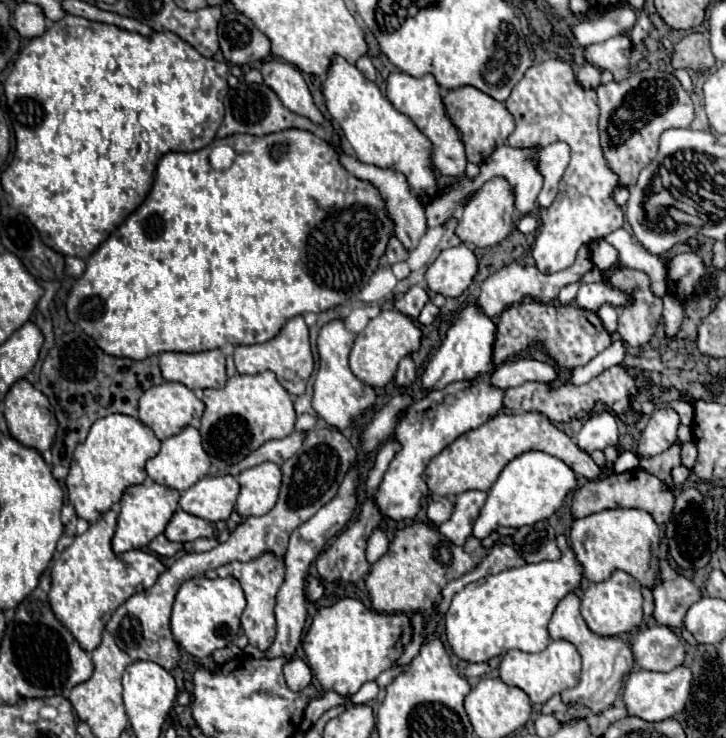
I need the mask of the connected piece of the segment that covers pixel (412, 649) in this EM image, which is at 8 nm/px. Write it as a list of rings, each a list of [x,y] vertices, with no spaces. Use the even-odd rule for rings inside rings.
[[[418,636],[418,638],[414,638],[410,644],[408,644],[408,648],[404,650],[404,656],[396,662],[396,664],[406,664],[406,662],[410,662],[416,654],[418,654],[418,650],[420,650],[420,644],[422,644],[422,638]]]

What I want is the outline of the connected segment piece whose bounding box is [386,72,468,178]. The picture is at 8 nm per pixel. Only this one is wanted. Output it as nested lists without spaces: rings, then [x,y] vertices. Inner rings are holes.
[[[390,74],[386,80],[386,96],[392,102],[392,106],[406,114],[418,128],[422,134],[428,136],[428,140],[434,144],[434,154],[432,154],[432,164],[444,174],[444,176],[452,176],[458,178],[464,174],[466,170],[466,150],[464,150],[464,142],[462,136],[458,132],[458,128],[452,124],[452,120],[446,114],[442,96],[440,96],[440,86],[436,82],[436,78],[432,74],[426,74],[422,78],[414,78],[408,74]]]

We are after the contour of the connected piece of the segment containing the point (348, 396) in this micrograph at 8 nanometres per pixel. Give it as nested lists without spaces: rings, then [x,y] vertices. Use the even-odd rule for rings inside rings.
[[[332,320],[322,326],[318,336],[318,352],[320,352],[320,368],[314,382],[314,398],[312,408],[322,416],[330,426],[338,430],[346,430],[354,420],[358,420],[366,410],[370,410],[376,402],[376,392],[372,386],[356,378],[348,366],[348,356],[354,344],[354,334],[350,334],[340,320]]]

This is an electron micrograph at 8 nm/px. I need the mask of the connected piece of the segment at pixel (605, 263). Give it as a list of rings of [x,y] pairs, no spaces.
[[[598,240],[596,246],[590,248],[590,254],[592,254],[592,262],[600,268],[604,282],[610,286],[608,280],[614,274],[614,270],[616,268],[624,268],[620,258],[618,258],[618,250],[612,244],[608,244],[606,240]]]

